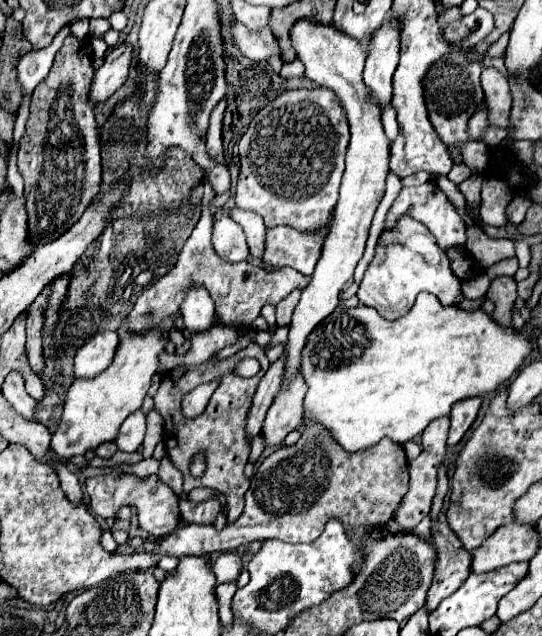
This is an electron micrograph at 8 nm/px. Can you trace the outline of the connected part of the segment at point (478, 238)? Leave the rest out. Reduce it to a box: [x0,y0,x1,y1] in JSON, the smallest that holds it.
[465,226,515,270]

